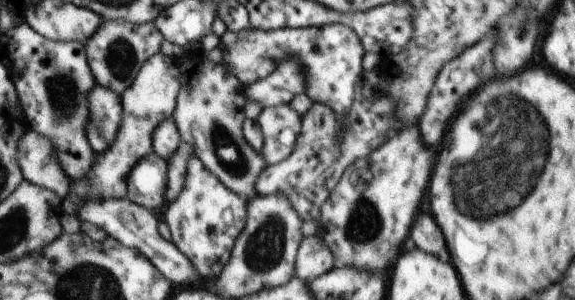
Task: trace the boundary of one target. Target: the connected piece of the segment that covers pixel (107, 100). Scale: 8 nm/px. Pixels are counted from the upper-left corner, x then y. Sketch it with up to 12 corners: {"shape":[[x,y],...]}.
{"shape":[[96,83],[88,141],[105,153],[118,134],[121,97]]}

